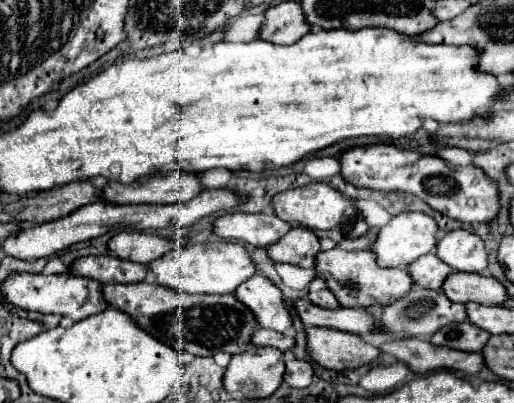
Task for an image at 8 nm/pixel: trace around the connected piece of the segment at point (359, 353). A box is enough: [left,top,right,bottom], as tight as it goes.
[306,327,380,371]

